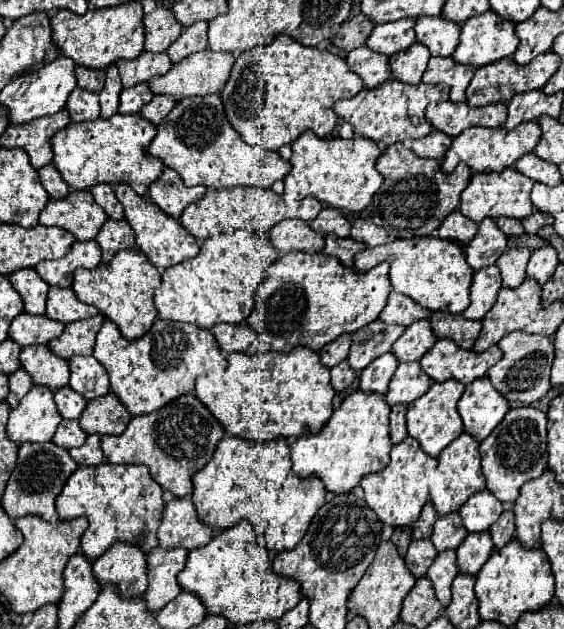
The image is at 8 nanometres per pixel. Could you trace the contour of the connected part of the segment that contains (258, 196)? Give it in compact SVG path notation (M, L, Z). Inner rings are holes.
M232 187L232 189L220 189L220 191L208 191L200 201L190 203L182 217L180 225L190 231L198 241L214 237L218 233L226 233L226 229L246 229L256 231L260 235L268 235L268 231L280 223L282 219L302 219L312 221L322 209L322 203L314 197L306 197L300 201L300 205L288 207L280 195L274 191L262 191L256 187Z

